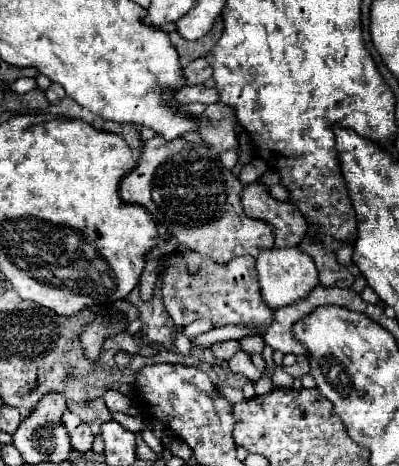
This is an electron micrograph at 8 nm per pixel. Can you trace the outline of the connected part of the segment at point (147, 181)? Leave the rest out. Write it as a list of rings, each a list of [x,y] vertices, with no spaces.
[[[154,136],[152,140],[144,142],[142,158],[138,166],[122,180],[120,184],[120,198],[130,204],[144,206],[156,222],[164,224],[168,232],[178,240],[178,250],[186,256],[188,270],[196,272],[202,258],[210,256],[216,262],[224,264],[234,256],[258,256],[262,250],[274,244],[274,226],[256,218],[248,218],[242,210],[240,202],[242,182],[220,164],[218,152],[202,148],[198,144],[190,144],[186,140],[164,140],[162,136]]]

